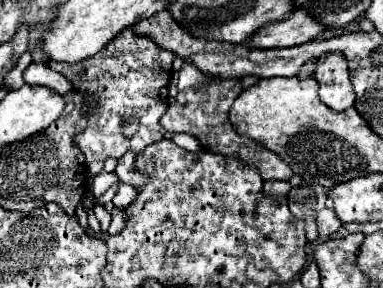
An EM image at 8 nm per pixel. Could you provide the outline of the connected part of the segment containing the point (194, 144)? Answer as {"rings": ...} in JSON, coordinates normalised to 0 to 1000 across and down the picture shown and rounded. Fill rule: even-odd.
{"rings":[[[454,462],[449,486],[462,507],[496,528],[517,528],[527,514],[509,476],[483,462]]]}

